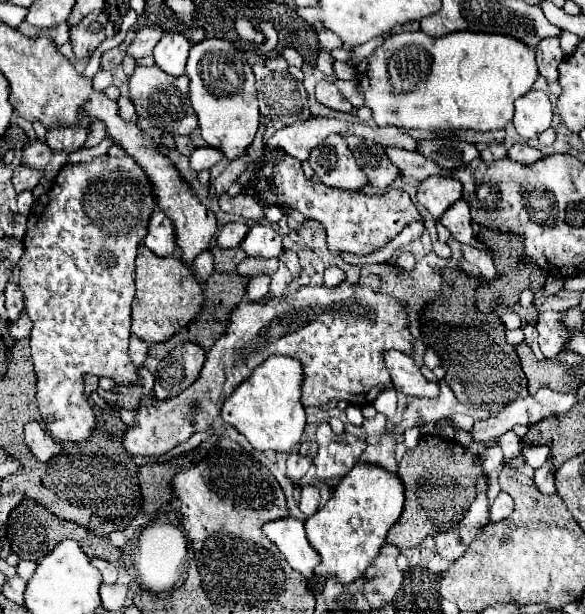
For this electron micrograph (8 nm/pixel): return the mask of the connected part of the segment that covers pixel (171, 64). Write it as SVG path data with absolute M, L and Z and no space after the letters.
M164 33L164 37L154 47L154 59L162 71L170 75L184 75L188 51L190 41L182 33Z

